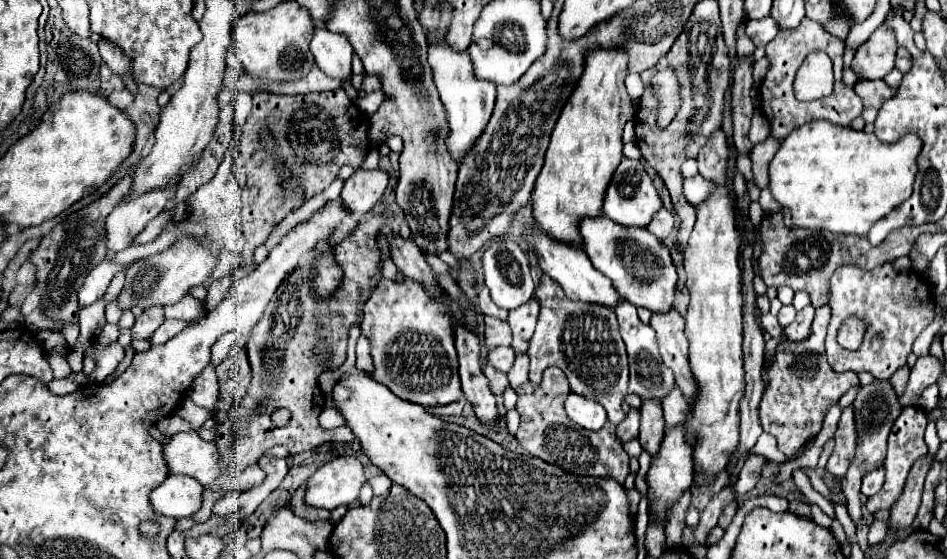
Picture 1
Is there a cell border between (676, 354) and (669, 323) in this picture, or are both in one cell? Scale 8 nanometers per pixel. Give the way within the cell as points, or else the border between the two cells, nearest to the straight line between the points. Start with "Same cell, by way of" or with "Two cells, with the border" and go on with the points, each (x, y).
Same cell, by way of (670, 340)

